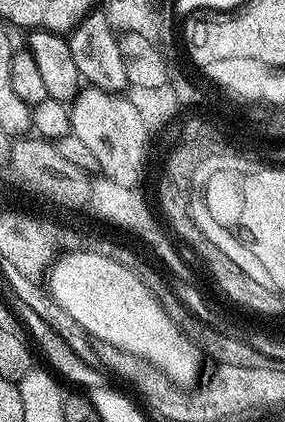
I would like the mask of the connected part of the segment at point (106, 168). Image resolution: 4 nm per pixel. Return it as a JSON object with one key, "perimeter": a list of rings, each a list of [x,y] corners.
{"perimeter":[[[94,86],[81,89],[70,103],[72,112],[72,133],[86,143],[86,148],[98,160],[100,174],[108,177],[116,186],[139,187],[144,174],[144,149],[150,135],[143,128],[138,109],[123,93],[111,94]]]}

